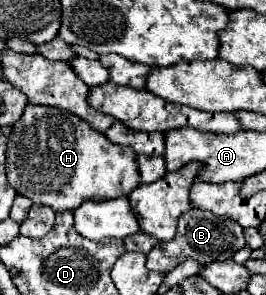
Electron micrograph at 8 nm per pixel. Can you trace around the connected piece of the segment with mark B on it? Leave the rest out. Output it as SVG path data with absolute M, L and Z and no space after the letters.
M187 210L185 214L179 216L179 228L177 236L169 242L161 242L153 246L153 250L147 254L147 268L155 272L171 272L177 264L183 260L197 260L199 264L211 264L211 262L221 262L227 258L233 258L237 250L245 246L243 238L243 228L237 222L227 222L225 218L215 218L215 214L207 214L203 210Z

